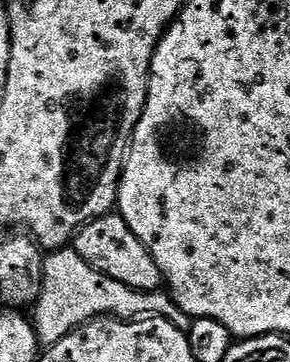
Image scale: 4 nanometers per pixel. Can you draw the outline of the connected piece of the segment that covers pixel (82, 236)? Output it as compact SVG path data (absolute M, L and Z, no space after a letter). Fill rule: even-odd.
M119 212L103 214L80 228L74 239L74 248L90 268L110 276L110 280L118 280L118 284L126 284L126 288L135 290L160 290L164 277L154 260L154 256L130 232L130 224Z

